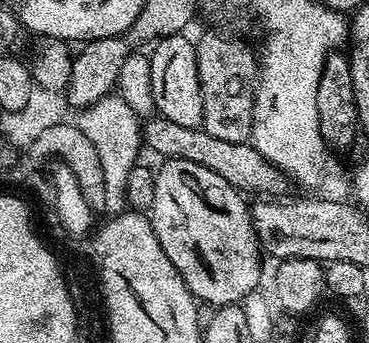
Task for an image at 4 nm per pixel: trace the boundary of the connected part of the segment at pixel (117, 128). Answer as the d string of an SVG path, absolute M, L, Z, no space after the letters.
M112 93L95 104L80 110L75 117L75 124L95 146L99 154L99 163L103 166L106 198L102 212L109 217L117 217L128 210L126 203L127 180L135 165L138 164L139 151L143 149L143 129L140 120L131 111L131 107L117 94Z

